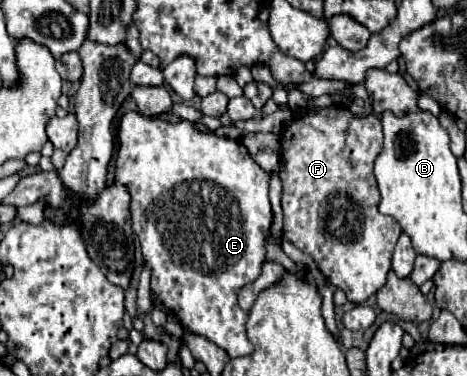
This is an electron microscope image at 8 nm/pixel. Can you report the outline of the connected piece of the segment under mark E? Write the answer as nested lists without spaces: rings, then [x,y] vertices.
[[[127,112],[121,118],[119,144],[121,144],[121,148],[119,148],[119,154],[117,154],[117,172],[115,172],[115,178],[117,178],[117,182],[129,186],[129,190],[131,190],[133,232],[137,234],[137,238],[141,242],[145,266],[151,268],[151,292],[155,294],[155,298],[167,310],[171,310],[171,314],[179,320],[179,324],[185,330],[189,330],[191,334],[197,334],[197,336],[203,336],[203,338],[211,340],[213,344],[223,348],[231,358],[251,354],[253,346],[251,346],[251,342],[247,340],[247,334],[245,334],[247,312],[243,312],[239,308],[239,304],[237,304],[237,292],[239,292],[241,286],[253,282],[261,274],[261,266],[265,262],[265,236],[267,236],[267,232],[271,228],[271,222],[273,222],[271,204],[269,204],[269,176],[255,164],[255,160],[251,158],[251,154],[247,152],[247,148],[239,140],[217,136],[213,132],[199,132],[187,120],[171,124],[167,120],[147,118],[143,114],[139,114],[139,112]]]

